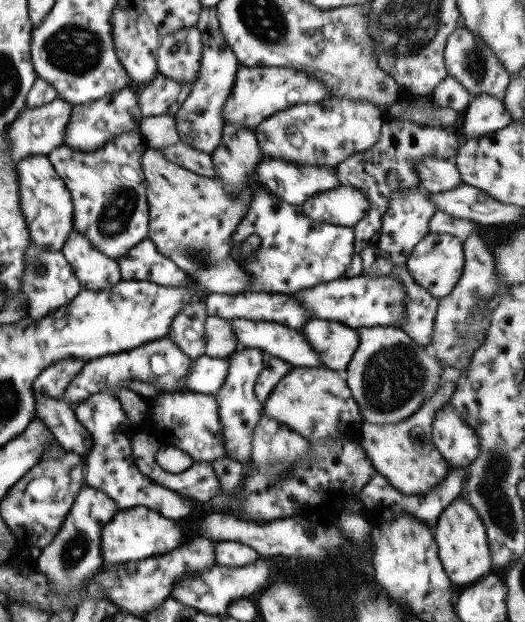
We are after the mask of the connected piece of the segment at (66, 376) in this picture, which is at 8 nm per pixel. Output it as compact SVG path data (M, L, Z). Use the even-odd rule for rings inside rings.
M68 359L45 368L44 372L34 379L32 392L62 400L67 385L73 380L73 377L77 377L85 364L85 361Z

